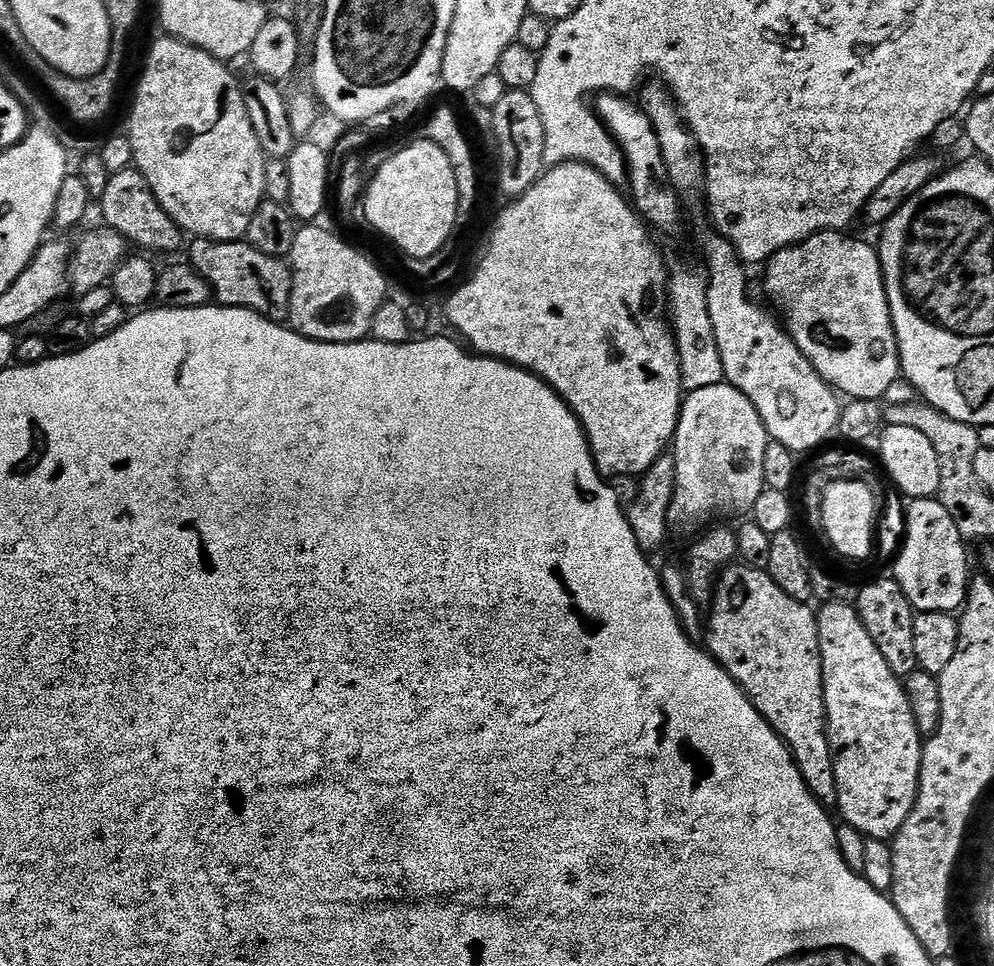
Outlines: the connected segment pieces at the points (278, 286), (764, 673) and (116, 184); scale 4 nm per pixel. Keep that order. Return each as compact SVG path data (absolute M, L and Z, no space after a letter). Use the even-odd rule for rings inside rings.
M196 238L188 248L187 263L212 288L213 297L225 308L245 308L273 322L289 319L292 310L292 269L283 259L260 253L249 242L239 240L205 240Z
M743 562L733 563L719 573L718 579L714 584L714 595L712 600L712 613L706 616L706 648L716 661L740 683L740 688L751 700L753 706L766 718L766 722L774 731L780 735L780 739L787 744L792 751L792 756L796 764L800 767L802 778L806 782L808 789L814 794L814 798L825 806L836 804L836 779L832 769L832 747L828 745L828 715L824 709L824 675L822 674L822 658L820 657L820 643L818 642L818 626L816 625L816 612L808 609L809 605L802 600L790 598L778 587L767 571L754 569Z
M135 167L111 173L106 190L98 197L98 204L104 215L103 223L124 236L129 245L136 247L137 244L138 247L145 248L140 249L145 253L172 252L179 246L181 228L172 221L170 214L166 214L158 198L150 190L146 178Z

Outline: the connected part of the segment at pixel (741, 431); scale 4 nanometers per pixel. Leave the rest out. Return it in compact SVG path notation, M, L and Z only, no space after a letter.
M715 384L687 393L684 403L680 405L680 421L674 441L676 489L668 511L669 529L673 533L681 532L684 536L695 537L696 528L703 529L713 522L724 522L727 516L751 513L755 502L766 489L763 467L769 443L770 437L758 410L754 410L750 398L746 398L746 394L732 384Z

